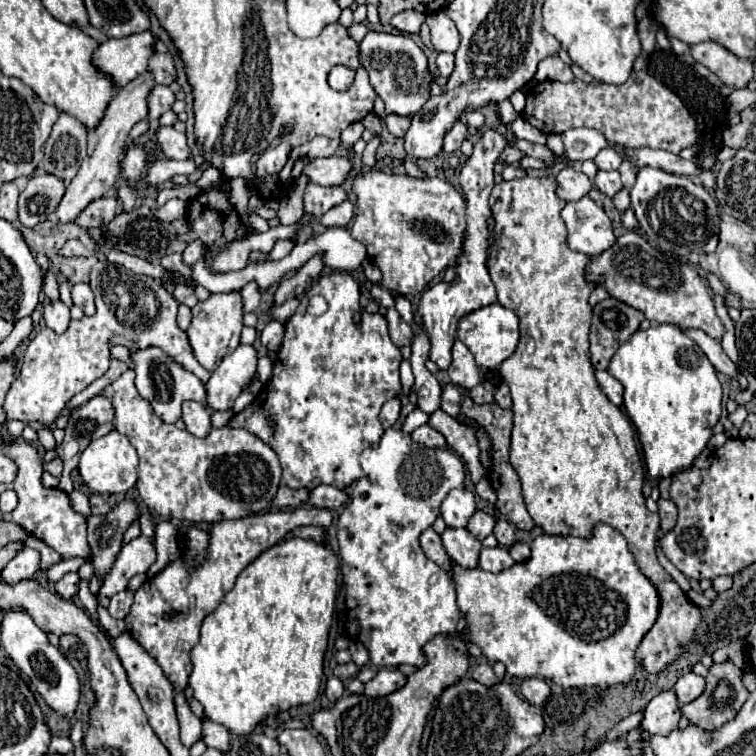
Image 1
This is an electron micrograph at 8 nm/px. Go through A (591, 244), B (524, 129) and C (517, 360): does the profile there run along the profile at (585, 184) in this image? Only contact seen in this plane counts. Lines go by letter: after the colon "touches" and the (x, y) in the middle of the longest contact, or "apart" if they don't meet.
A: touches (579, 199)
B: apart
C: touches (556, 192)

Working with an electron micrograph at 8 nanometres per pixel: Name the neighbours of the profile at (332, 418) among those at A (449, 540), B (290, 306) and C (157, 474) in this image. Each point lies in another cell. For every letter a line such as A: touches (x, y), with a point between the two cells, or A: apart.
A: apart
B: touches (295, 310)
C: touches (263, 442)

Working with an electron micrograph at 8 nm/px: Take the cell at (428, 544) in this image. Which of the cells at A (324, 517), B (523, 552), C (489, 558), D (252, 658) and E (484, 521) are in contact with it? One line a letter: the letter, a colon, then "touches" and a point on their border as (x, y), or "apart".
A: apart
B: apart
C: apart
D: apart
E: apart

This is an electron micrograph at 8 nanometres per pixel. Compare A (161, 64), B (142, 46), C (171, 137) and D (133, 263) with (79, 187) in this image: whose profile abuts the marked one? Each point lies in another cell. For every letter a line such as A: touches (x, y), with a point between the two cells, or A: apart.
A: touches (151, 76)
B: touches (132, 80)
C: apart
D: apart

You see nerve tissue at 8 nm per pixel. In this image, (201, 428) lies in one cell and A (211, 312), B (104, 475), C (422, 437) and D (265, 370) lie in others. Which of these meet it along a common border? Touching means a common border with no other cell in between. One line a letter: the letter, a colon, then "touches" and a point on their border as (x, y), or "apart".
A: apart
B: apart
C: apart
D: apart

